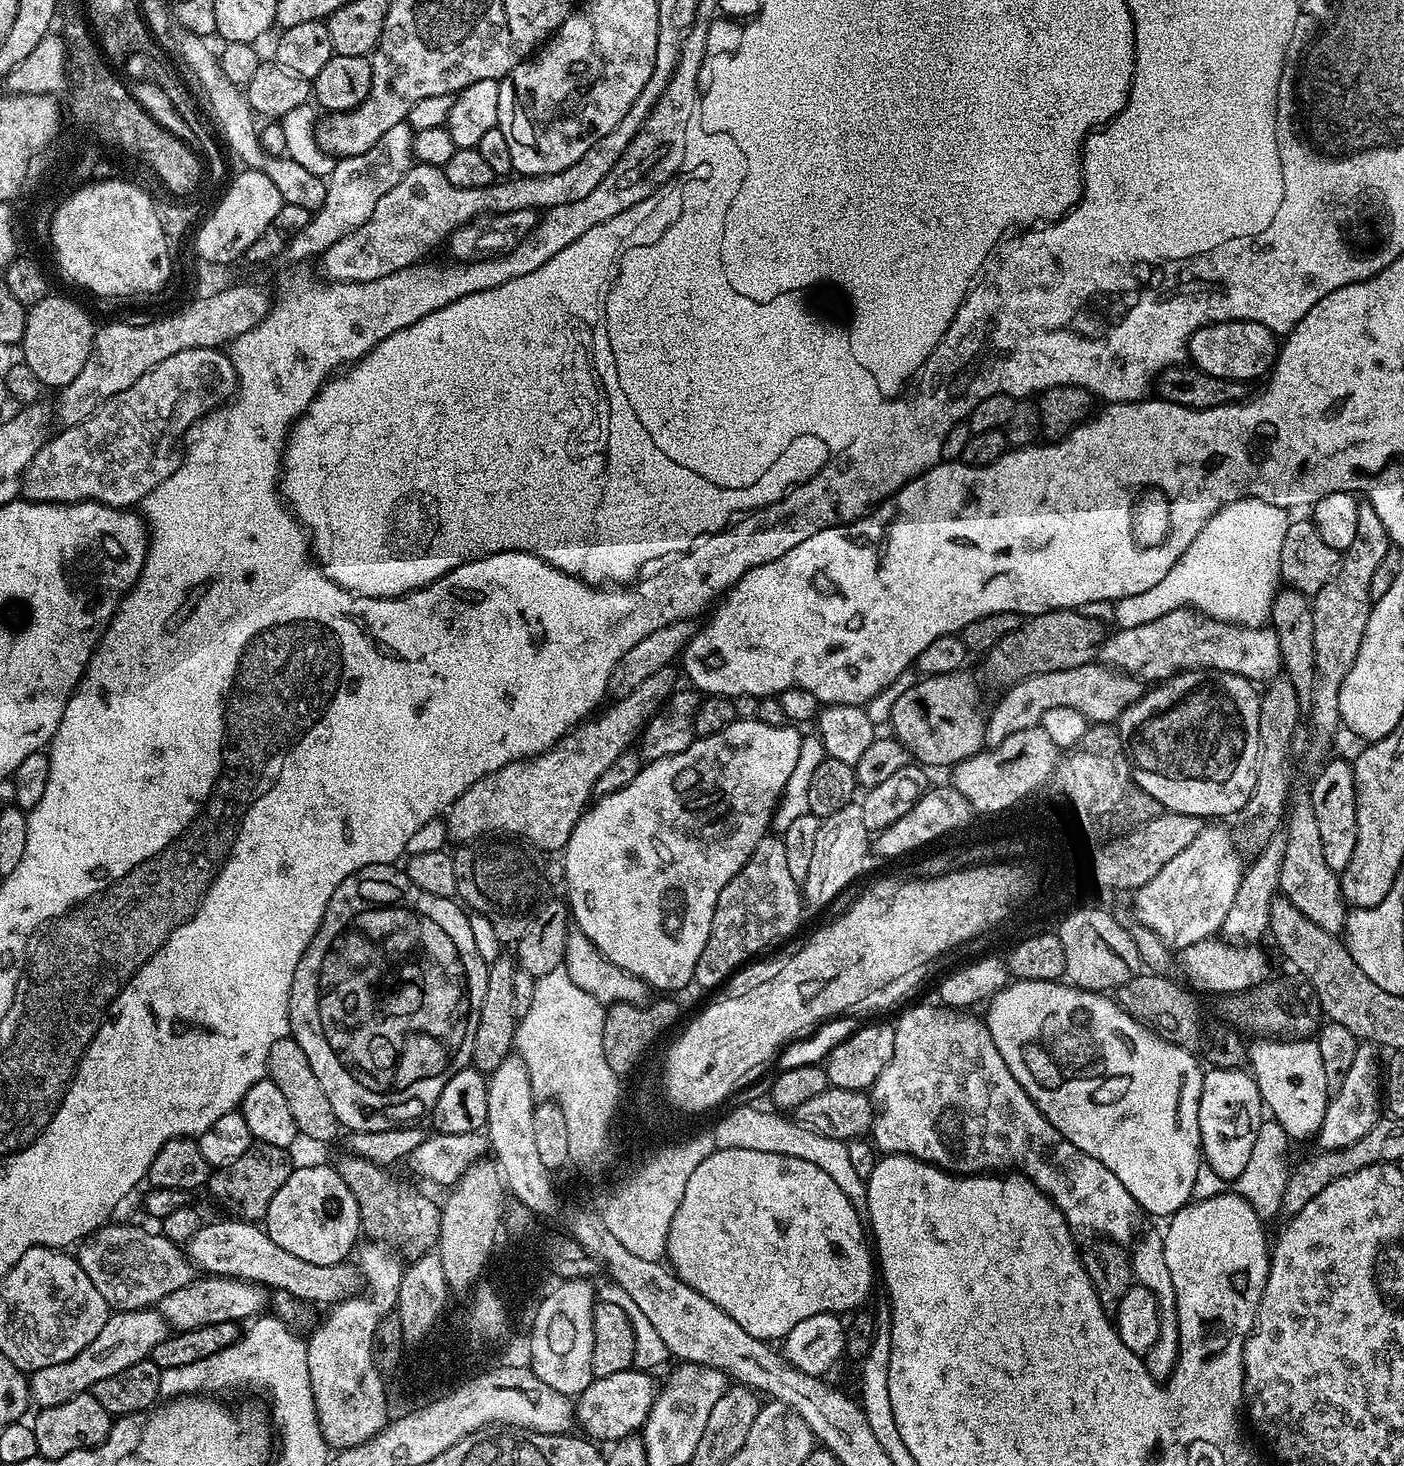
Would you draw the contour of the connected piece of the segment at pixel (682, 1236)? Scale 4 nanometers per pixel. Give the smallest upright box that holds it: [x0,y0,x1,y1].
[667,1148,874,1342]

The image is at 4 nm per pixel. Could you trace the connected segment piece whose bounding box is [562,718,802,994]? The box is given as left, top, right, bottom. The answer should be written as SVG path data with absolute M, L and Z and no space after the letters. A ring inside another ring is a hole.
M755 718L749 720L733 720L730 726L726 726L720 732L715 732L709 736L701 736L693 740L692 745L686 750L682 750L682 754L674 754L673 756L667 756L661 760L647 761L641 767L638 775L632 779L622 790L614 790L608 796L601 796L595 801L586 811L578 818L578 822L574 826L574 830L570 834L570 838L566 842L566 846L562 850L562 857L564 856L564 884L568 887L568 896L566 895L566 903L570 909L571 919L574 921L575 927L586 938L590 938L590 942L595 948L604 955L607 960L614 966L618 966L622 970L626 970L632 976L637 976L638 979L644 981L648 985L649 989L658 991L660 994L676 994L679 988L684 988L687 984L693 983L692 975L696 969L696 963L698 958L702 958L702 950L706 947L706 938L710 938L710 926L714 922L714 910L718 906L718 894L722 894L722 890L726 890L726 882L730 882L730 878L734 878L734 874L738 874L738 870L742 870L742 866L746 866L746 862L750 858L750 854L754 854L754 846L758 846L758 842L764 836L769 835L770 825L772 822L772 815L776 812L776 805L780 803L780 795L784 792L786 782L790 778L790 774L794 772L794 766L798 762L800 757L800 746L802 743L802 737L800 737L801 729L796 726L789 726L783 724L782 726L766 726L766 722L757 720Z

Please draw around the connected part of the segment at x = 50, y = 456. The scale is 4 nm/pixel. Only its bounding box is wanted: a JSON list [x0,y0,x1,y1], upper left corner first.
[20,348,237,509]

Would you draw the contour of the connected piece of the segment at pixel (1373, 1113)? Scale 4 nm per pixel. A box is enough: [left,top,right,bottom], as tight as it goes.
[1316,1046,1382,1149]

